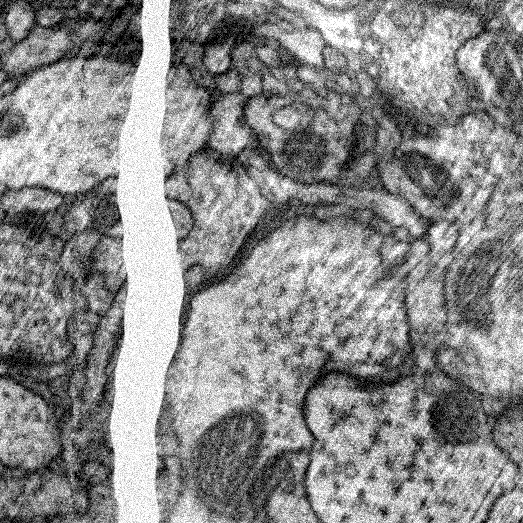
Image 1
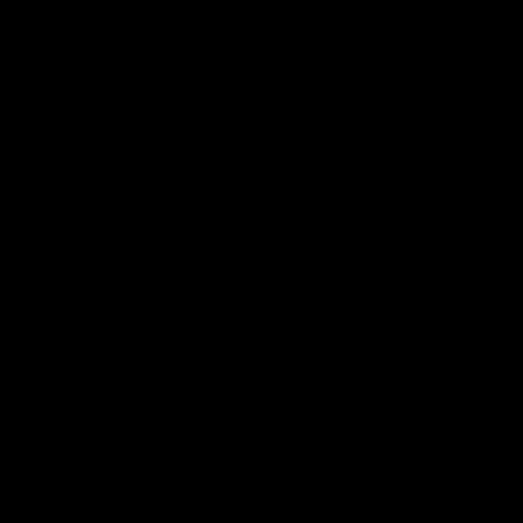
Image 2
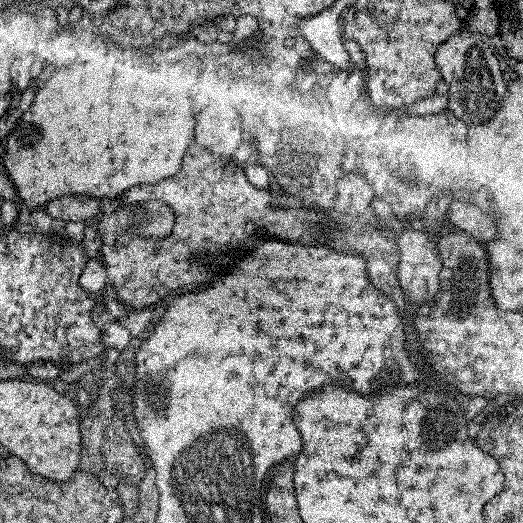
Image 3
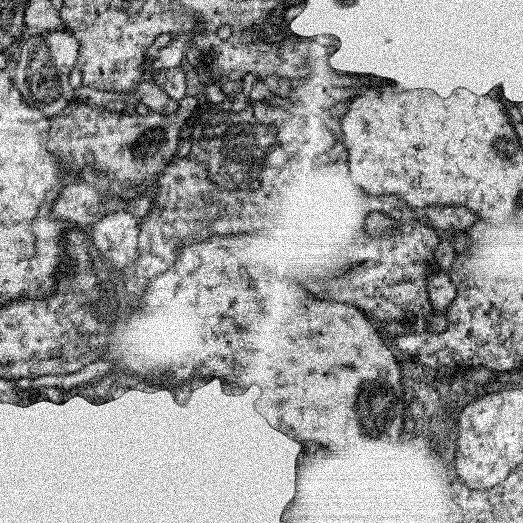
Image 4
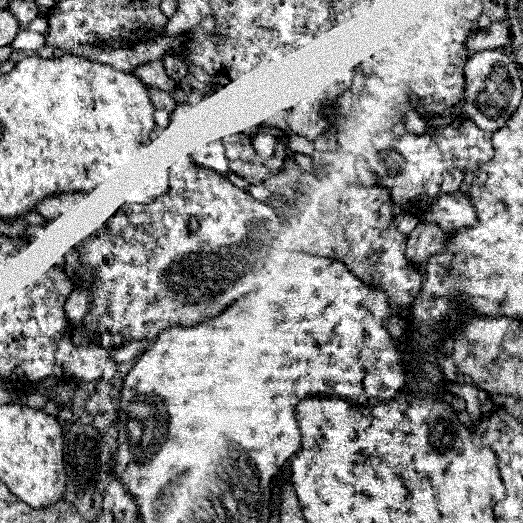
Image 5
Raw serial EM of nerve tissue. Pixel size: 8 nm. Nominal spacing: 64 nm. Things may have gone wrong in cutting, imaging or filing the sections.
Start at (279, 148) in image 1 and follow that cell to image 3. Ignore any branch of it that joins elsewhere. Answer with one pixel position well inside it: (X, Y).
(307, 157)

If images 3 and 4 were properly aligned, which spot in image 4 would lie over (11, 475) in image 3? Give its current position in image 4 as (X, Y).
(518, 483)

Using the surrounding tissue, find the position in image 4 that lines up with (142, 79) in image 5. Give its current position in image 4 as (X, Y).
(356, 100)

